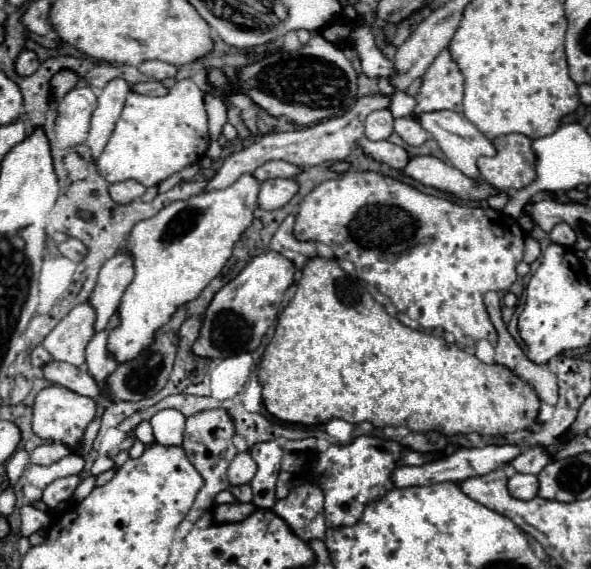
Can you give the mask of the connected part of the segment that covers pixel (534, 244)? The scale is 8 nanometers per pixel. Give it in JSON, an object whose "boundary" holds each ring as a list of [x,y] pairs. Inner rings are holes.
{"boundary":[[[531,236],[525,240],[525,262],[531,264],[533,260],[537,260],[541,254],[541,248],[539,248],[539,242],[533,240]]]}

